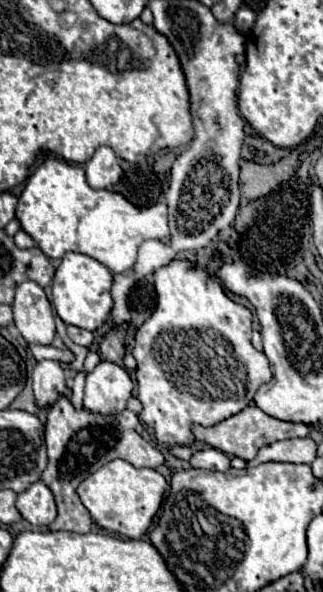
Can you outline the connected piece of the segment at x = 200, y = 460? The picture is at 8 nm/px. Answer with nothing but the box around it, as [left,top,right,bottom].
[192,449,230,471]

